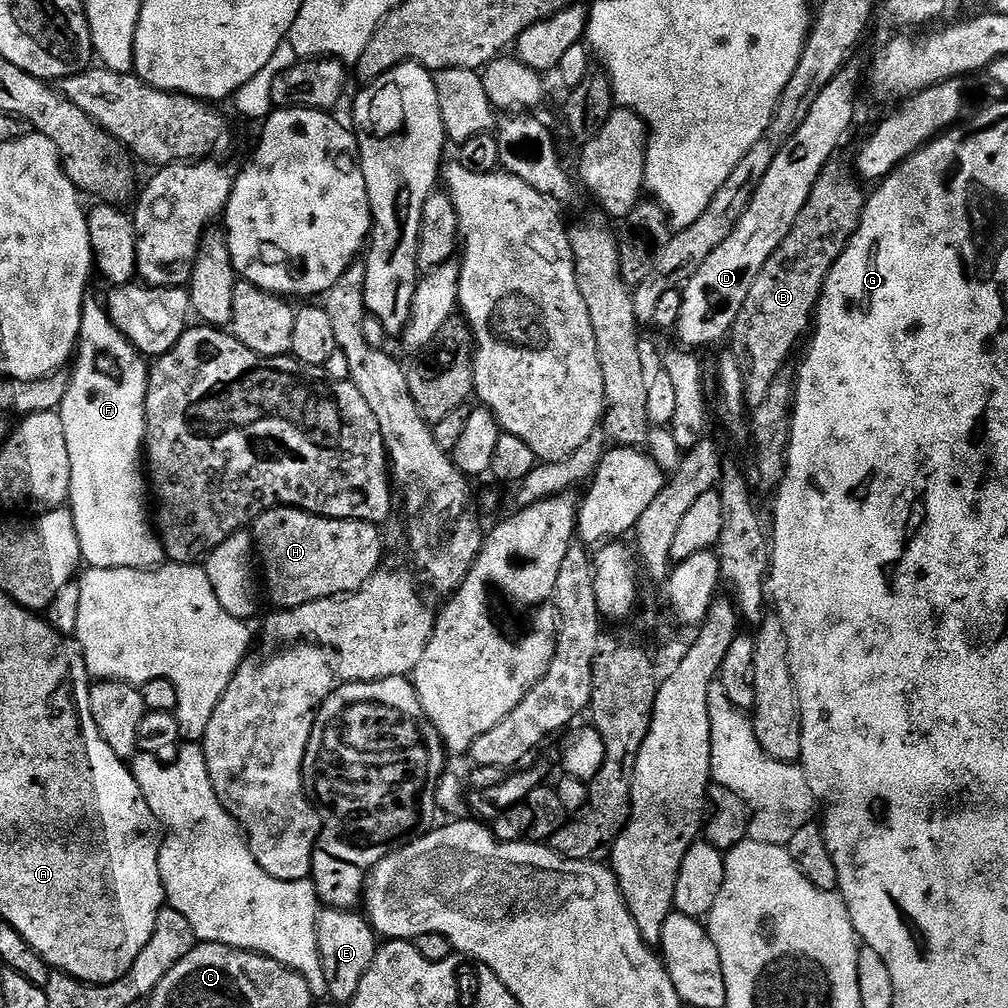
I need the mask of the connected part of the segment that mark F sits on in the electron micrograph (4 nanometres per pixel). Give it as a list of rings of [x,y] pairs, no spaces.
[[[92,298],[84,301],[80,343],[74,353],[75,364],[76,369],[70,372],[66,398],[58,411],[62,426],[66,426],[66,446],[70,449],[68,499],[78,530],[83,563],[89,568],[159,568],[166,560],[164,544],[150,519],[146,468],[142,463],[146,452],[146,394],[150,368],[145,357],[120,333],[118,326],[114,326],[108,317],[107,307],[101,301],[100,304]]]

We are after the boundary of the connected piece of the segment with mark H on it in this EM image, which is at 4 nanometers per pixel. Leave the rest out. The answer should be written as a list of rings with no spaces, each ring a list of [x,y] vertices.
[[[281,506],[266,510],[253,520],[250,531],[262,569],[263,587],[264,584],[268,587],[269,598],[280,610],[357,592],[382,567],[381,529],[365,520],[339,520],[318,512]]]

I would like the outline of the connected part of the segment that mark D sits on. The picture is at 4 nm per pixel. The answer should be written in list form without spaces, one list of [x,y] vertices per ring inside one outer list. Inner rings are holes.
[[[844,67],[829,82],[826,90],[818,94],[814,106],[810,106],[810,114],[802,118],[802,126],[798,126],[782,150],[778,150],[770,170],[766,170],[762,182],[758,182],[758,190],[754,190],[746,214],[738,218],[738,226],[730,230],[730,238],[726,238],[726,242],[722,242],[722,246],[718,246],[718,250],[714,250],[714,254],[710,254],[710,258],[706,258],[706,262],[702,262],[683,285],[674,334],[684,343],[681,345],[685,349],[701,350],[731,333],[754,278],[762,274],[762,266],[766,266],[770,254],[774,254],[786,234],[790,234],[822,170],[833,163],[835,156],[832,155],[847,138],[856,116],[856,83],[862,80],[862,72],[852,67]]]

